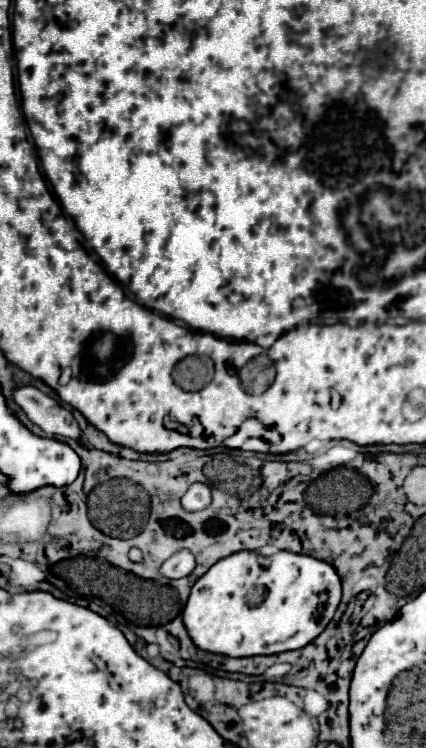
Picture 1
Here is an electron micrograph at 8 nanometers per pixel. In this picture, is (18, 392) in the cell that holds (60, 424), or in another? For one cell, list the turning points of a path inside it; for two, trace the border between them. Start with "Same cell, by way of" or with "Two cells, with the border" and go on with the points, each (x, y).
Same cell, by way of (54, 421)

